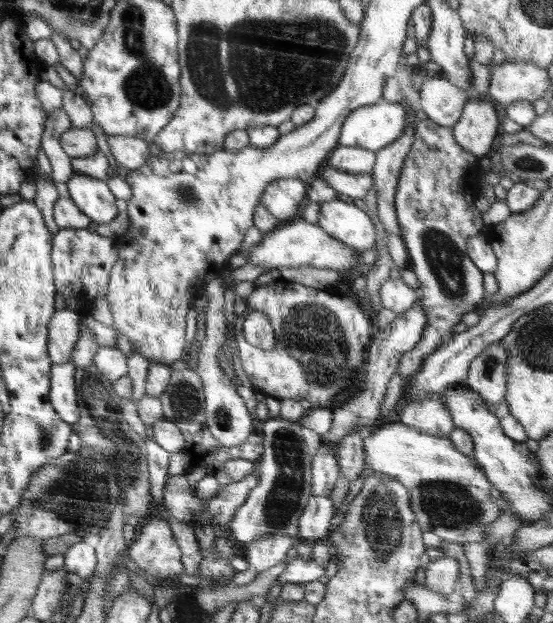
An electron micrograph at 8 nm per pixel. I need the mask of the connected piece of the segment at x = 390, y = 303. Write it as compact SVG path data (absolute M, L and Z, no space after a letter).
M401 278L384 281L380 286L380 303L394 313L407 312L420 298L418 291L407 286Z

